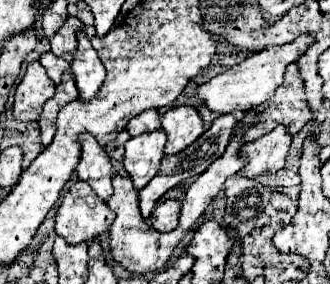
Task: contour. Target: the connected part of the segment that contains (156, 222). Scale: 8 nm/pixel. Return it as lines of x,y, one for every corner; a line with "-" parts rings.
162,201
154,207
150,215
150,225
162,233
176,229
180,217
180,201

